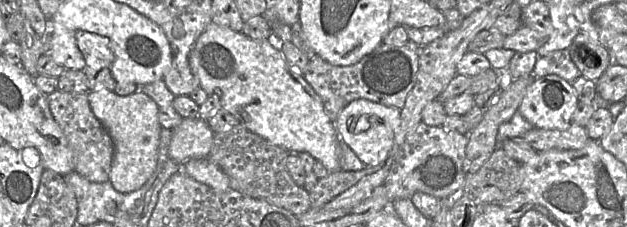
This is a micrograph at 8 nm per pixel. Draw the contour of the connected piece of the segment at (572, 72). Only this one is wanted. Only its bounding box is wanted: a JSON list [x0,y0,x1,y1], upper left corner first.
[531,49,581,83]

